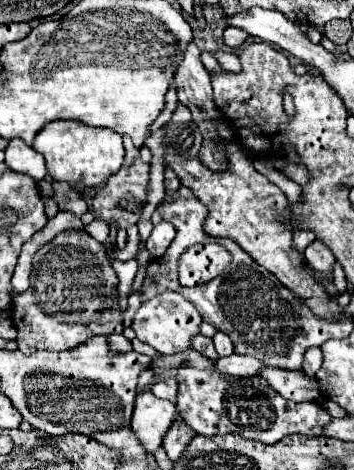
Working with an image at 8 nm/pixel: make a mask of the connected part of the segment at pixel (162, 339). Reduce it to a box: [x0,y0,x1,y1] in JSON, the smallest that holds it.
[131,292,201,354]

